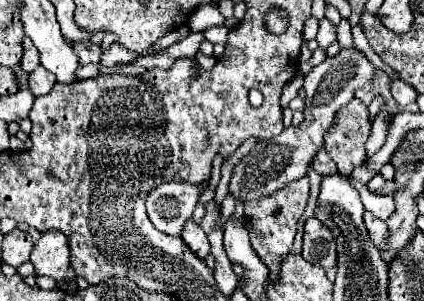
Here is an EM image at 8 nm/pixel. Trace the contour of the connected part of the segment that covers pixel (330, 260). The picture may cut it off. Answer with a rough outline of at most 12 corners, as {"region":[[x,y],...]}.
{"region":[[305,221],[303,259],[329,269],[337,263],[331,231]]}

